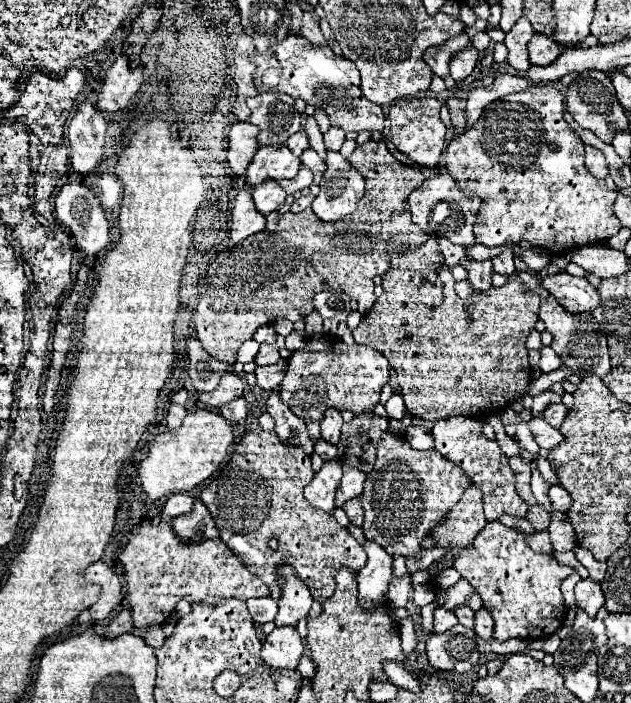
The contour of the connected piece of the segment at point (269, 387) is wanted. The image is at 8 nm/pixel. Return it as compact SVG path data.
M281 359L279 363L275 365L267 365L267 367L257 367L255 369L255 375L257 375L257 385L265 391L273 391L277 385L281 385L283 381L283 375L285 375L285 367L287 367L287 361Z

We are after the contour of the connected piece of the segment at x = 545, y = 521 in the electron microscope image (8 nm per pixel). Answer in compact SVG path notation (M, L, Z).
M535 505L535 507L529 507L527 511L527 521L537 529L537 531L543 531L549 527L551 523L551 513L547 509L543 509L541 505Z

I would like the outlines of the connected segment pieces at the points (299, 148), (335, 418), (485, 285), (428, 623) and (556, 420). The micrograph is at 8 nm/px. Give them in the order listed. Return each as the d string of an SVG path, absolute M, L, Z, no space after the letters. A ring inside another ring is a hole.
M297 131L295 135L291 135L291 137L287 139L287 147L291 149L291 153L293 153L295 157L301 157L301 153L303 153L303 151L309 147L305 131Z
M329 409L321 421L321 439L325 439L327 443L337 445L339 441L339 433L341 433L341 425L343 425L343 417L339 409Z
M465 259L461 265L467 269L469 283L473 285L475 291L487 291L491 287L491 275L493 275L491 261L469 261L469 259Z
M431 603L431 605L425 605L423 609L421 609L421 631L423 633L431 633L433 631L433 609L435 609L437 605L435 603Z
M555 403L555 405L549 405L545 411L543 411L543 419L553 425L553 427L561 427L561 423L565 421L565 415L567 415L567 407L563 403Z

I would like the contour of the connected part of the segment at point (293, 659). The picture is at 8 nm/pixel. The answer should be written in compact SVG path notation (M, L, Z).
M275 627L263 641L261 659L275 669L297 669L303 641L295 627Z

